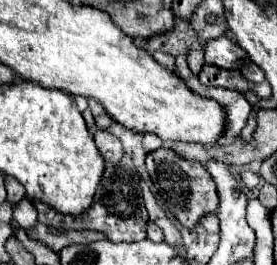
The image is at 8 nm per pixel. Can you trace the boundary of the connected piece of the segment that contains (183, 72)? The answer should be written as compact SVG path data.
M187 53L177 57L177 71L175 73L195 95L213 99L223 107L223 111L225 111L225 131L223 131L219 143L235 139L239 135L239 131L247 125L247 119L249 119L249 113L251 113L251 105L247 103L247 99L237 91L201 85L197 75L193 75L188 67Z

